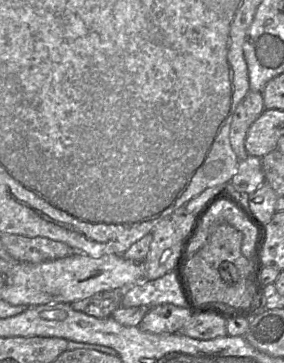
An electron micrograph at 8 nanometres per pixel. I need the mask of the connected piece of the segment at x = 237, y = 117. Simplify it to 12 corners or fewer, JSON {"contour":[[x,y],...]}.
{"contour":[[249,90],[230,126],[238,160],[249,156],[247,132],[264,109],[263,95]]}

